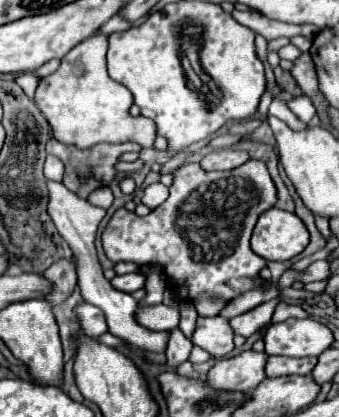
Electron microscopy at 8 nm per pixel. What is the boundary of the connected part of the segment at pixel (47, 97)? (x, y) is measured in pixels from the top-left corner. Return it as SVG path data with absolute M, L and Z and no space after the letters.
M94 34L74 46L62 60L60 66L54 74L40 78L38 88L34 94L34 100L46 120L52 126L54 138L66 146L76 146L76 148L90 148L100 142L108 144L122 144L122 142L136 142L142 148L154 148L156 140L156 124L150 118L134 118L130 116L130 106L134 104L132 94L126 90L126 86L114 82L108 72L106 72L106 50L108 50L108 36L104 34Z

